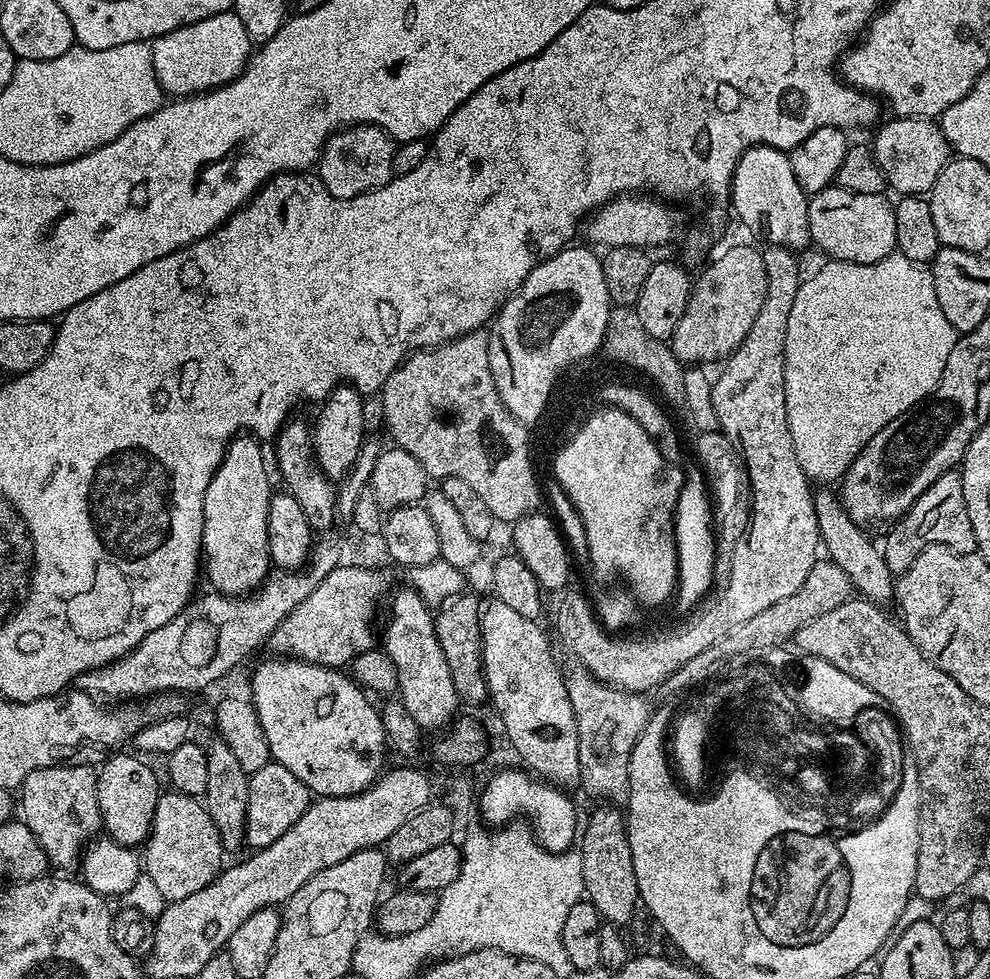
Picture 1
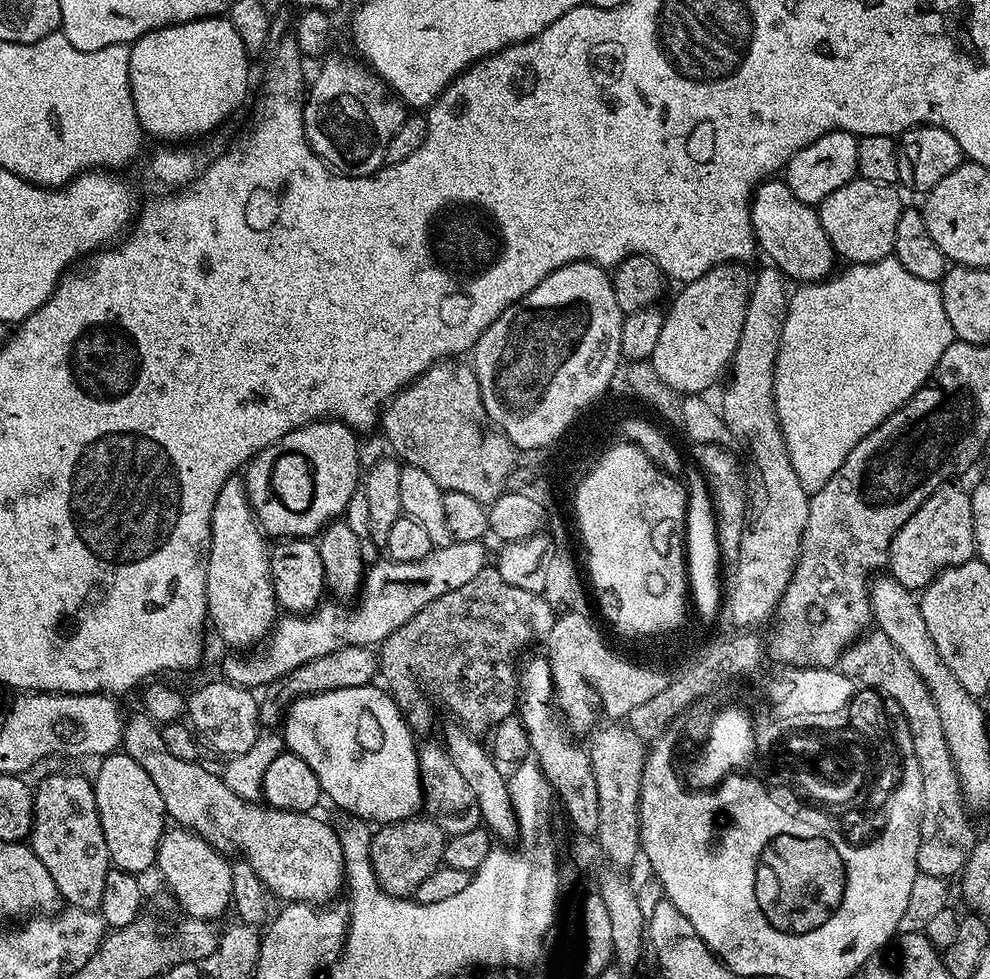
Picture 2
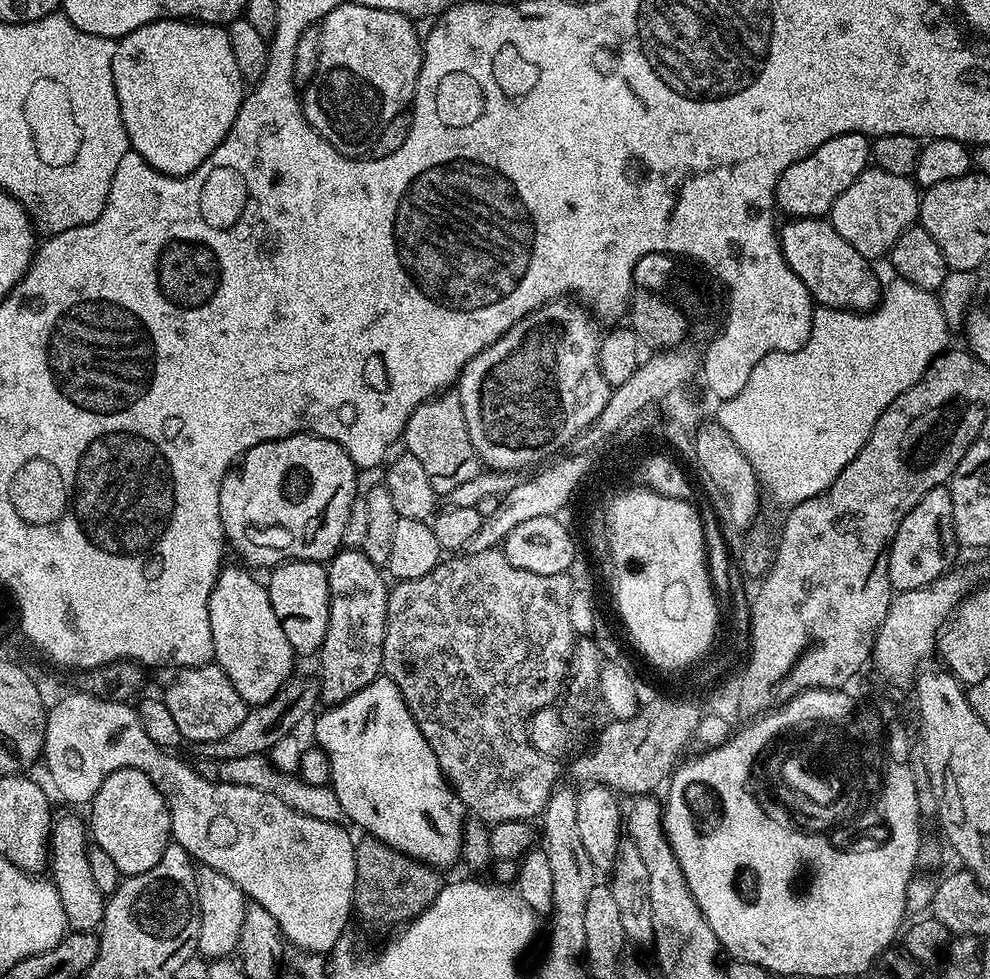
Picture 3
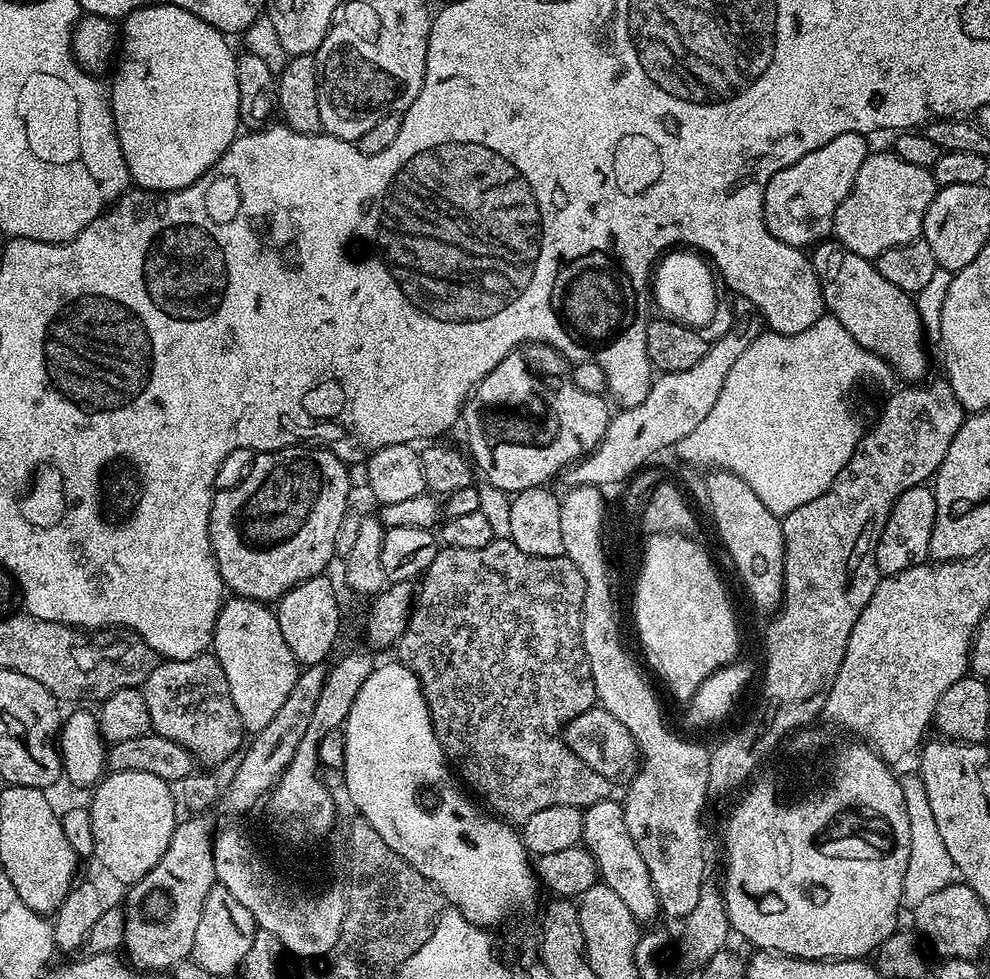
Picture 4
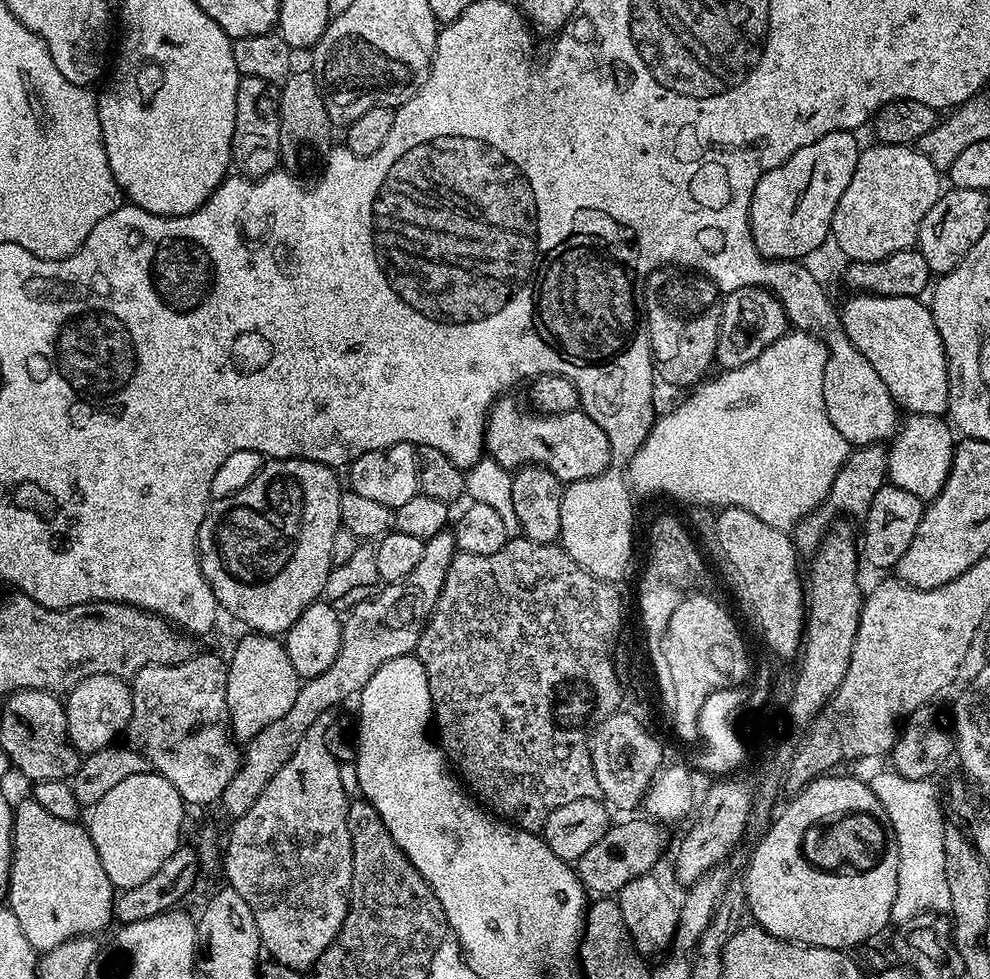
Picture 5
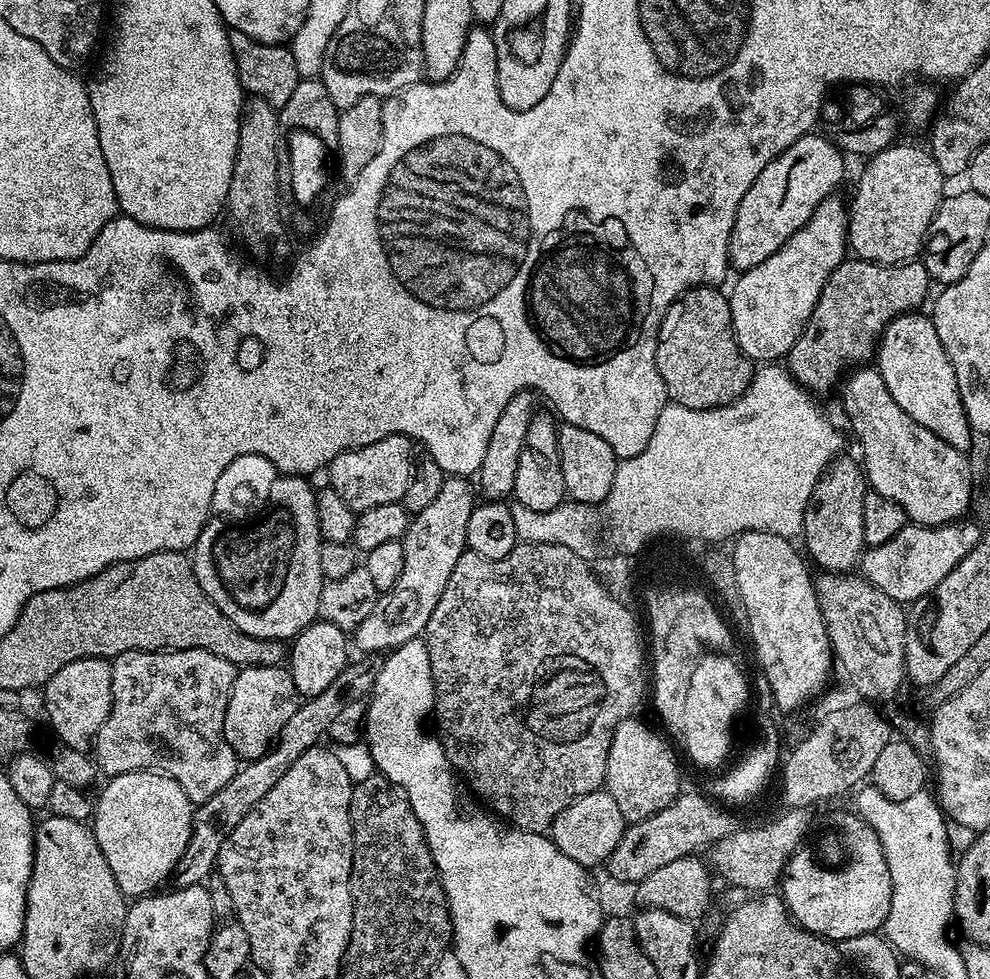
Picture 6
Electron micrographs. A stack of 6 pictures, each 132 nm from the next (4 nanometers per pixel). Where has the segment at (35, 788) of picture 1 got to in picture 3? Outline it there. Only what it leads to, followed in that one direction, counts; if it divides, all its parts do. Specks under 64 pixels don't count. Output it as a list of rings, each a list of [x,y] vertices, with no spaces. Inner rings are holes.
[[[64,812],[61,816],[60,813],[53,815],[52,836],[48,840],[50,879],[56,885],[58,898],[62,898],[69,929],[77,932],[91,932],[99,929],[100,923],[104,921],[106,898],[94,883],[88,857],[89,843],[90,832],[85,821],[83,824],[72,812]]]

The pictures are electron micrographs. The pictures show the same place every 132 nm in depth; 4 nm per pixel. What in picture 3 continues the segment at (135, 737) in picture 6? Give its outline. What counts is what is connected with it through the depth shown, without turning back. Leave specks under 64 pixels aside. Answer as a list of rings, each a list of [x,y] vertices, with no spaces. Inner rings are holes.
[[[215,662],[197,668],[185,668],[177,671],[175,676],[176,681],[162,693],[162,699],[185,741],[203,742],[222,738],[230,734],[230,730],[235,730],[248,712],[249,705],[244,703],[238,690],[234,690],[230,678],[226,678]]]

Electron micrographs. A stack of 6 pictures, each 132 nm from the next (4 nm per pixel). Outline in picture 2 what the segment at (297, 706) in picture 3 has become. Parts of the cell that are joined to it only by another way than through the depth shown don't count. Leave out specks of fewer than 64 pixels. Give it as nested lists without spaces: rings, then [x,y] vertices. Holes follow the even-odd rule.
[[[347,644],[344,648],[334,650],[330,654],[322,654],[322,658],[308,660],[302,666],[290,670],[282,678],[263,689],[260,706],[260,723],[265,729],[272,730],[283,721],[285,712],[293,700],[303,696],[323,694],[330,690],[350,690],[354,686],[372,684],[378,676],[378,656],[371,647],[363,648]]]

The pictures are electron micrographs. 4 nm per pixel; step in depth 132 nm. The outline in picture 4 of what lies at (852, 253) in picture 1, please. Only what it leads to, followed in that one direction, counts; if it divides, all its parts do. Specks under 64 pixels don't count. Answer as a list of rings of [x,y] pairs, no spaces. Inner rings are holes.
[[[892,150],[873,151],[862,166],[858,166],[852,188],[838,210],[834,210],[831,235],[846,246],[846,250],[854,250],[854,254],[875,261],[894,246],[921,239],[924,215],[937,191],[937,182],[929,169],[902,162]]]

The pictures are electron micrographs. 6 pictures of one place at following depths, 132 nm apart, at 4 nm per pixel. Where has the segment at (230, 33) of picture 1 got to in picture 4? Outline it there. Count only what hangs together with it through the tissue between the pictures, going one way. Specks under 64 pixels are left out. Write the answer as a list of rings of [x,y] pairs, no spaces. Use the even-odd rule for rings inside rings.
[[[149,2],[145,8],[135,8],[123,17],[118,59],[111,73],[110,99],[122,158],[126,160],[135,187],[161,194],[182,190],[201,180],[236,139],[242,128],[237,53],[232,52],[228,40],[225,33],[202,22],[202,18],[190,14],[190,10],[170,6],[167,2]]]

